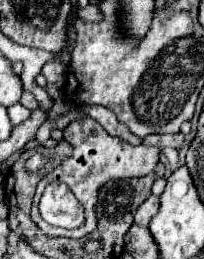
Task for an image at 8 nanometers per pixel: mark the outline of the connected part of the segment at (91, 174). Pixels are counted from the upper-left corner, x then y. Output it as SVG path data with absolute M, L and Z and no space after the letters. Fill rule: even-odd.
M84 116L78 118L74 122L70 122L64 128L64 140L68 140L74 146L74 152L68 160L64 160L62 164L58 164L44 180L40 180L38 188L36 188L36 196L34 196L34 204L32 204L32 220L38 224L38 228L48 234L48 236L68 236L68 238L84 238L88 236L94 228L96 228L96 214L94 214L94 206L98 202L98 188L108 182L110 178L134 178L134 176L146 176L150 174L158 160L160 160L160 148L158 146L130 146L130 142L122 140L122 138L114 138L110 134L106 134L106 130L102 126L98 126L98 122L94 122L94 118ZM50 182L64 182L72 194L78 198L78 202L84 206L86 212L86 222L80 228L74 230L62 230L62 228L50 228L48 222L44 222L40 218L38 212L38 202L40 196L44 192L44 186L48 186Z

